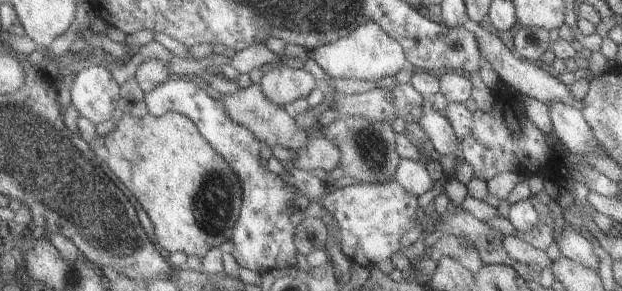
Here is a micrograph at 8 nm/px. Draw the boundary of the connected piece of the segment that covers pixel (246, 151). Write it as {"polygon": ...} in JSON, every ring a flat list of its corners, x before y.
{"polygon":[[170,79,163,85,159,85,158,89,153,89,145,95,145,101,152,115,161,116,163,113,175,111,186,114,191,117,199,130,207,141,211,143,231,163,234,169,238,170,239,175,243,179,244,186,244,205,242,208,242,217,239,217,238,225,235,225,232,240,235,244,233,251,234,258,240,266,253,271,271,271,277,267,291,268,295,267,298,249,295,249,297,243,293,243,293,239,297,239,298,226,305,220,304,211,310,204,309,198,305,194,295,191,290,185,285,185,283,179,279,175,275,175,271,171,267,171,265,167,261,167,261,157,259,157,259,139,251,133,251,129,243,127,241,123,233,121,230,114,227,113,227,107,223,100,213,99,207,90,199,87,195,81,185,81,185,79]]}

